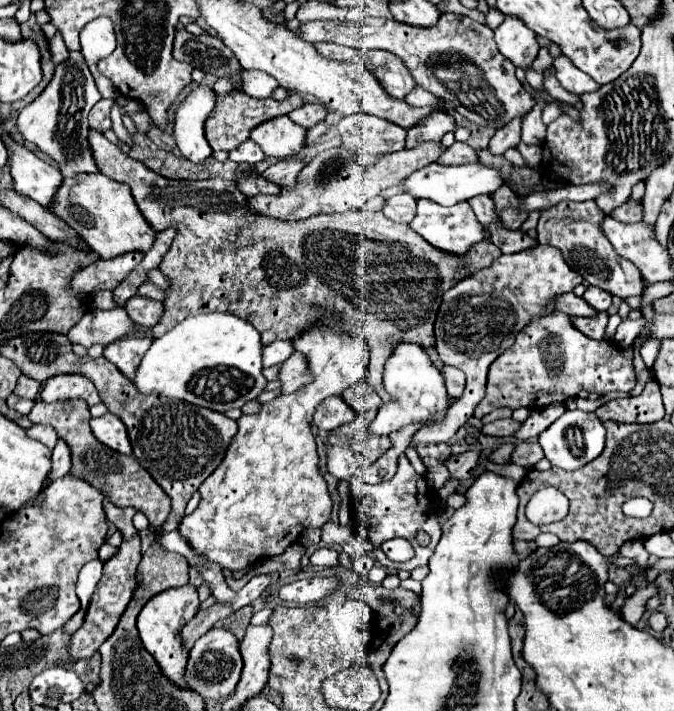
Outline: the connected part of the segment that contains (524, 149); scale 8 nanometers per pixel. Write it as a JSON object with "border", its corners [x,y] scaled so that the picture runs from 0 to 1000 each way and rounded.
{"border":[[[770,201],[767,210],[770,210],[770,215],[776,218],[776,224],[782,226],[785,235],[797,235],[797,232],[800,232],[800,204],[779,204],[779,201]]]}

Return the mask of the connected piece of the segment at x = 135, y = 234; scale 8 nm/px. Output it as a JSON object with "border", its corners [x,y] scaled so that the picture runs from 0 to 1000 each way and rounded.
{"border":[[[150,243],[96,249],[88,260],[88,269],[82,269],[73,294],[79,302],[102,314],[102,319],[111,322],[126,336],[126,342],[153,364],[165,364],[188,353],[218,356],[230,336],[230,325],[224,325],[212,302],[206,302],[188,257],[162,252]]]}

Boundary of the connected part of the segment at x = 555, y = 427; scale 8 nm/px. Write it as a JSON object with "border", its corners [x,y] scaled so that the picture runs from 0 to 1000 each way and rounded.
{"border":[[[859,575],[841,578],[823,595],[818,595],[818,601],[806,606],[806,612],[800,612],[800,626],[806,629],[806,637],[818,654],[832,657],[838,662],[853,662],[880,648],[886,640],[892,640],[898,626],[898,601],[883,581],[868,581]]]}

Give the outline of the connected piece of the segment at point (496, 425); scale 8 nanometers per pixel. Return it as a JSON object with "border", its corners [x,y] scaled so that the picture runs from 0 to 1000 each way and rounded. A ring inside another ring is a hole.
{"border":[[[737,589],[737,592],[726,595],[723,601],[717,598],[714,609],[737,612],[737,615],[749,615],[749,612],[761,612],[761,609],[767,609],[770,601],[773,601],[773,595],[764,592],[764,589]]]}

